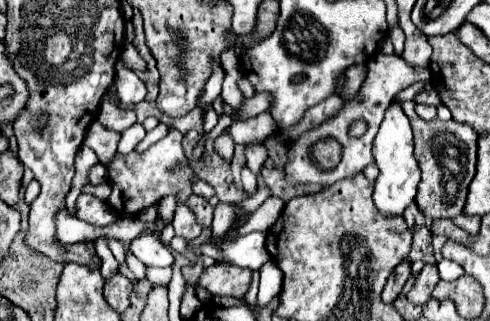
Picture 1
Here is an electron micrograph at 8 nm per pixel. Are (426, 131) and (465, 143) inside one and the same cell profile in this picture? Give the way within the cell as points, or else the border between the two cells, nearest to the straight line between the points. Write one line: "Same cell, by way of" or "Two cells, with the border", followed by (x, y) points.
Same cell, by way of (448, 136), (454, 142)

